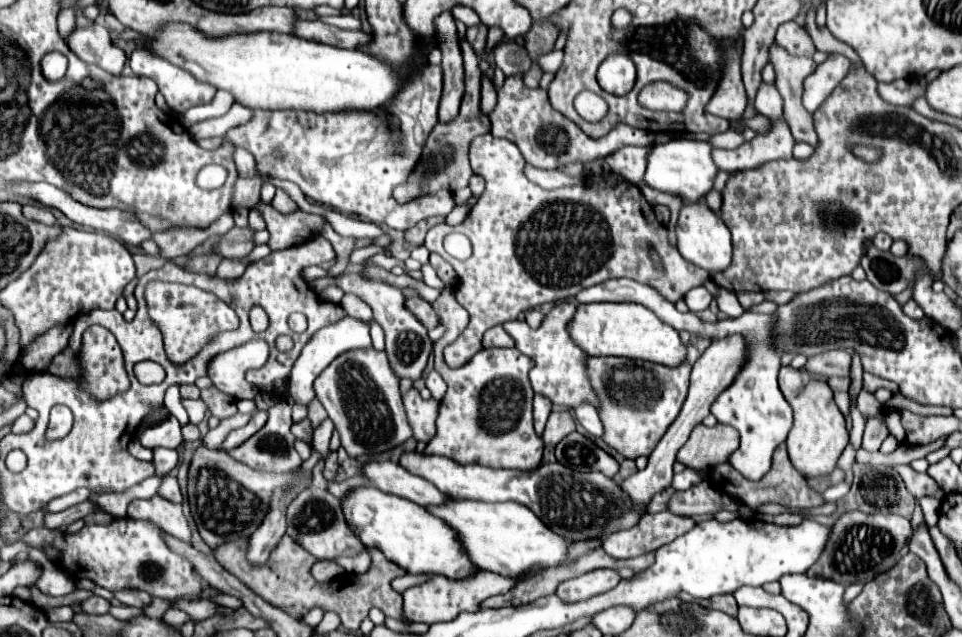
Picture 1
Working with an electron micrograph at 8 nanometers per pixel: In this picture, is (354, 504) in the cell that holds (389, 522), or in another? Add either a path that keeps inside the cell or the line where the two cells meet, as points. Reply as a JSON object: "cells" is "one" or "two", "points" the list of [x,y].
{"cells":"one","points":[[376,502]]}

